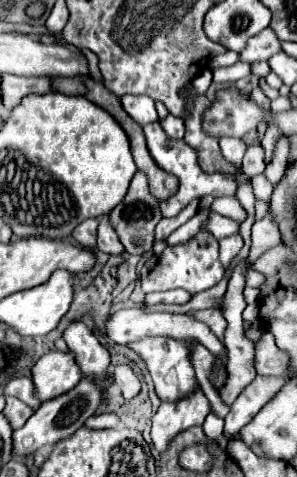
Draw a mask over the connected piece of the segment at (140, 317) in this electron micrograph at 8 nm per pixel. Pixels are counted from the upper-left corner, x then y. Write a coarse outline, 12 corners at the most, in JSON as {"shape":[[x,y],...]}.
{"shape":[[126,308],[106,330],[116,344],[148,336],[194,338],[216,362],[212,386],[226,382],[226,346],[190,314]]}

